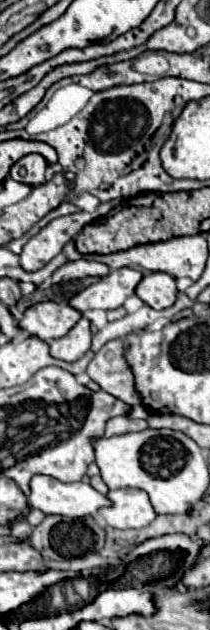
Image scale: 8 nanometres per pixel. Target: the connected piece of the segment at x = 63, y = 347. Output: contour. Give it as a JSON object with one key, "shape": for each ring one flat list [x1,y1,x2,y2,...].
{"shape":[[82,316,66,336,50,342,50,354,66,362,76,362,90,350,90,340,92,340,90,322,88,318]]}

